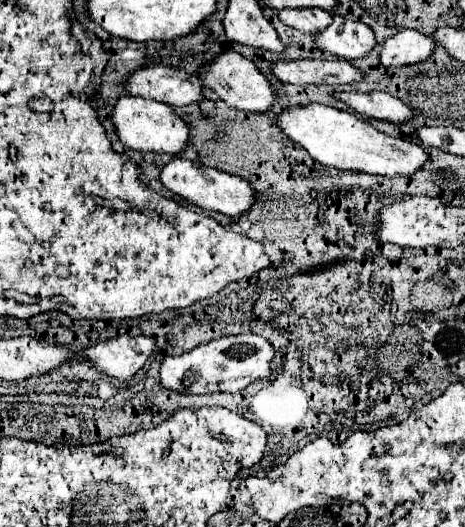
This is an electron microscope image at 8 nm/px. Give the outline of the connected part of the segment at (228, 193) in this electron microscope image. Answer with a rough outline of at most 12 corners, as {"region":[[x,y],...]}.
{"region":[[172,158],[160,178],[204,210],[246,214],[258,190],[246,178]]}

